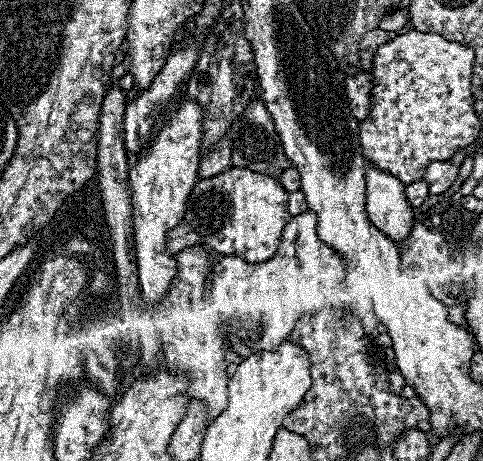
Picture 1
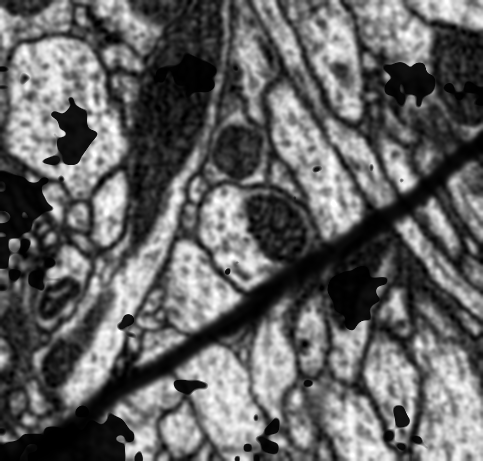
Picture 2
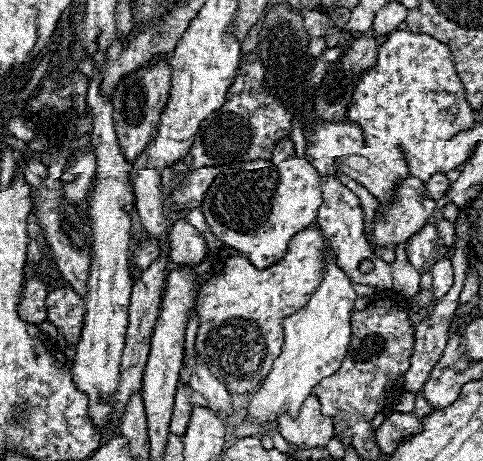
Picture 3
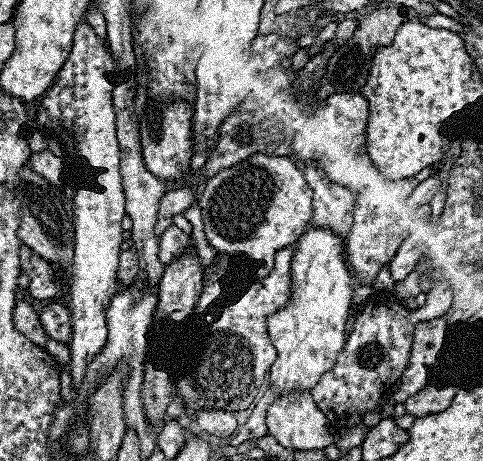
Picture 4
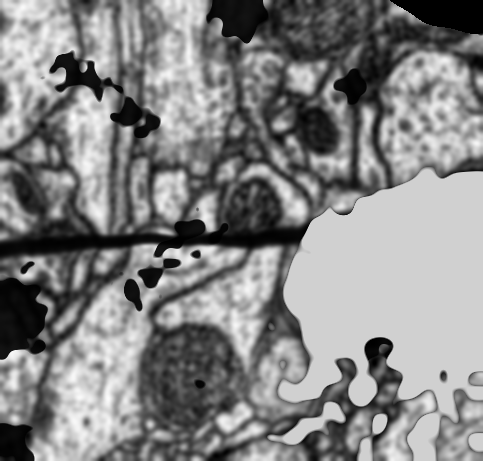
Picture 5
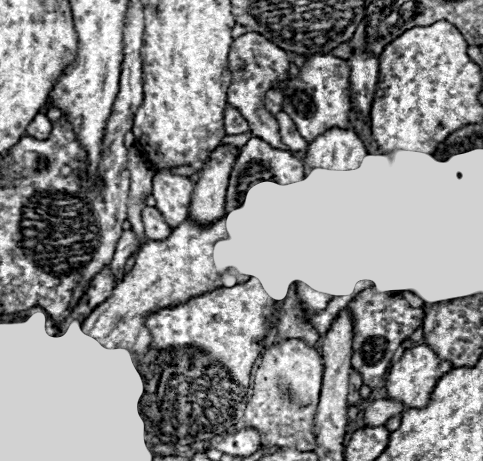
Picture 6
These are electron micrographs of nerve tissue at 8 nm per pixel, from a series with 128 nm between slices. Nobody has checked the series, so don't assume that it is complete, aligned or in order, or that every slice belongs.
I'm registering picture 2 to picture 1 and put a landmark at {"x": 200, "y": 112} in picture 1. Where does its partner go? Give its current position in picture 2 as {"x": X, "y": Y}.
{"x": 284, "y": 123}

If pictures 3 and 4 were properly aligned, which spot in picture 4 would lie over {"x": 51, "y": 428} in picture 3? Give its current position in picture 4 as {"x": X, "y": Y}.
{"x": 41, "y": 436}

